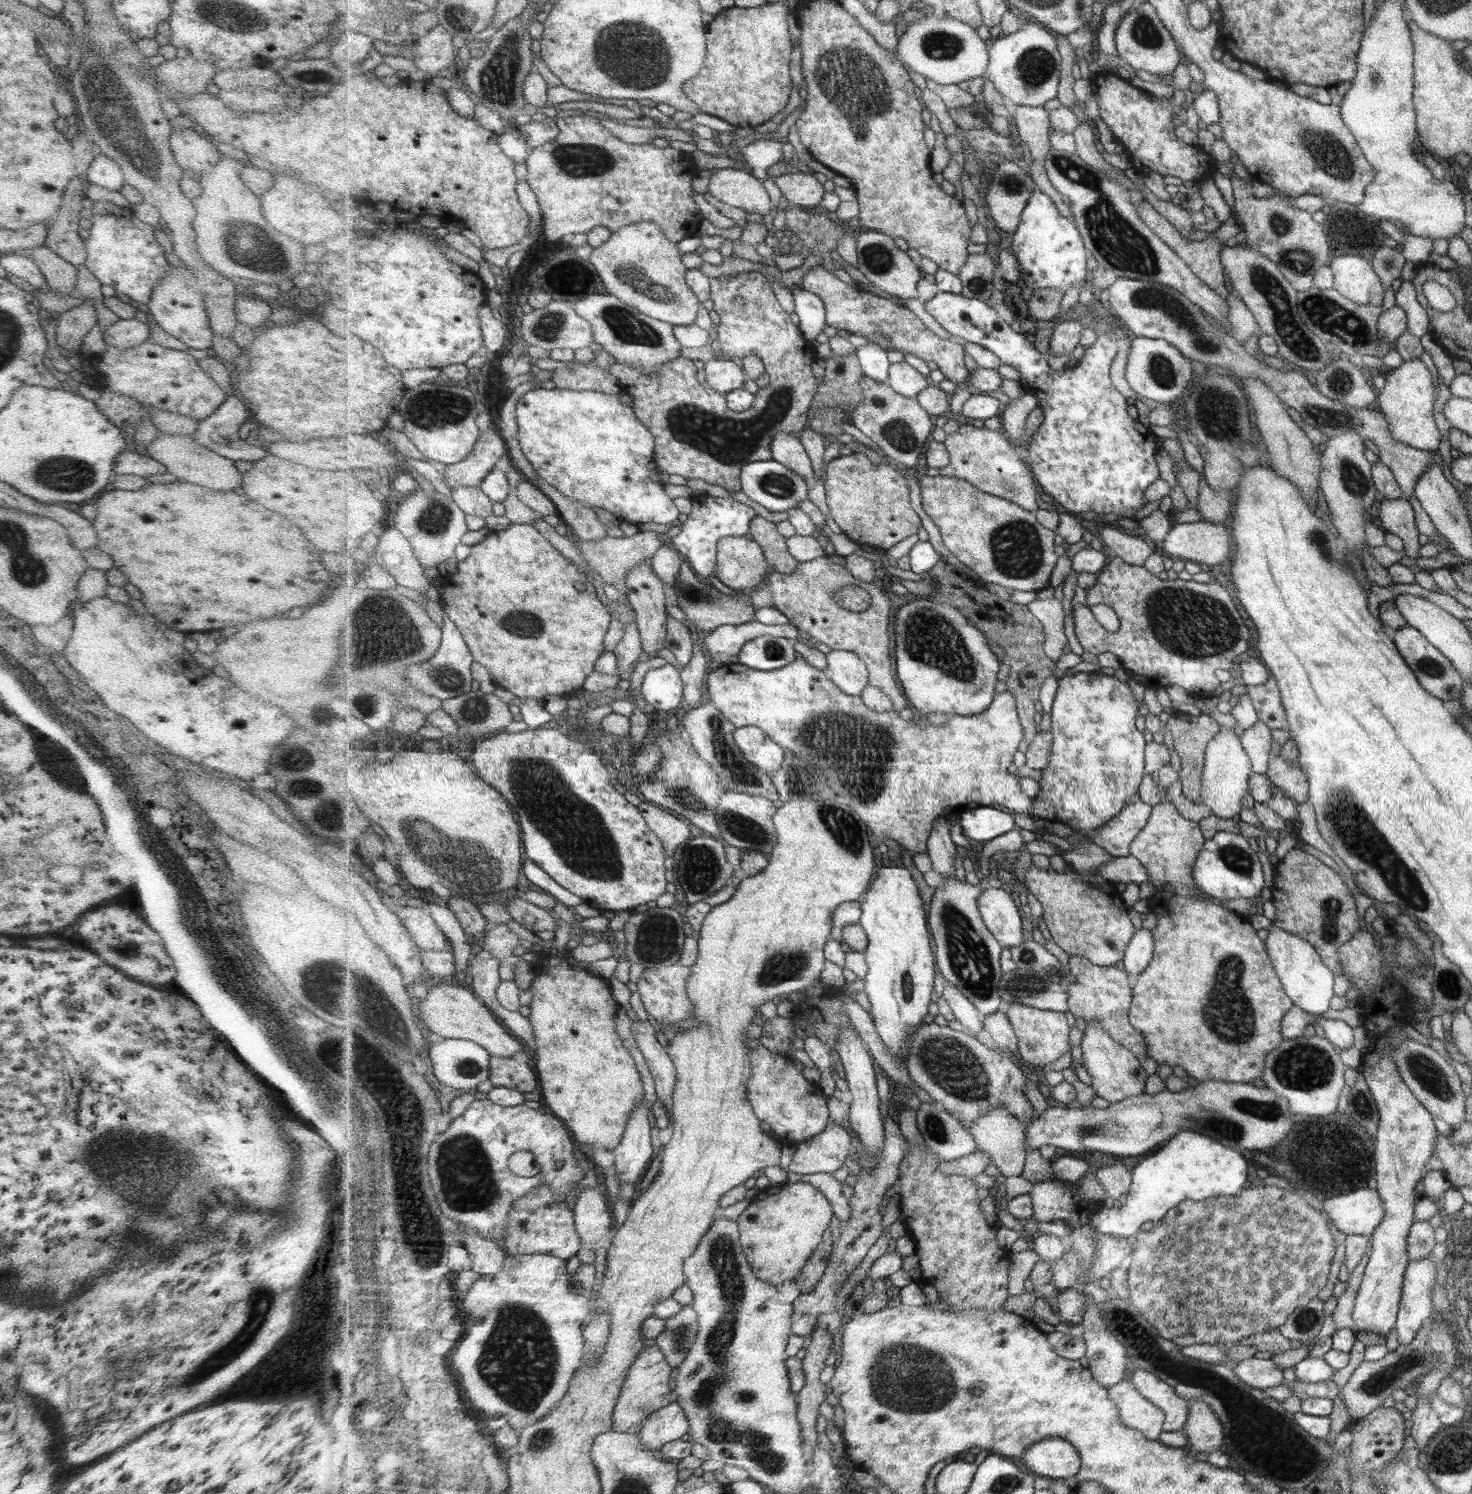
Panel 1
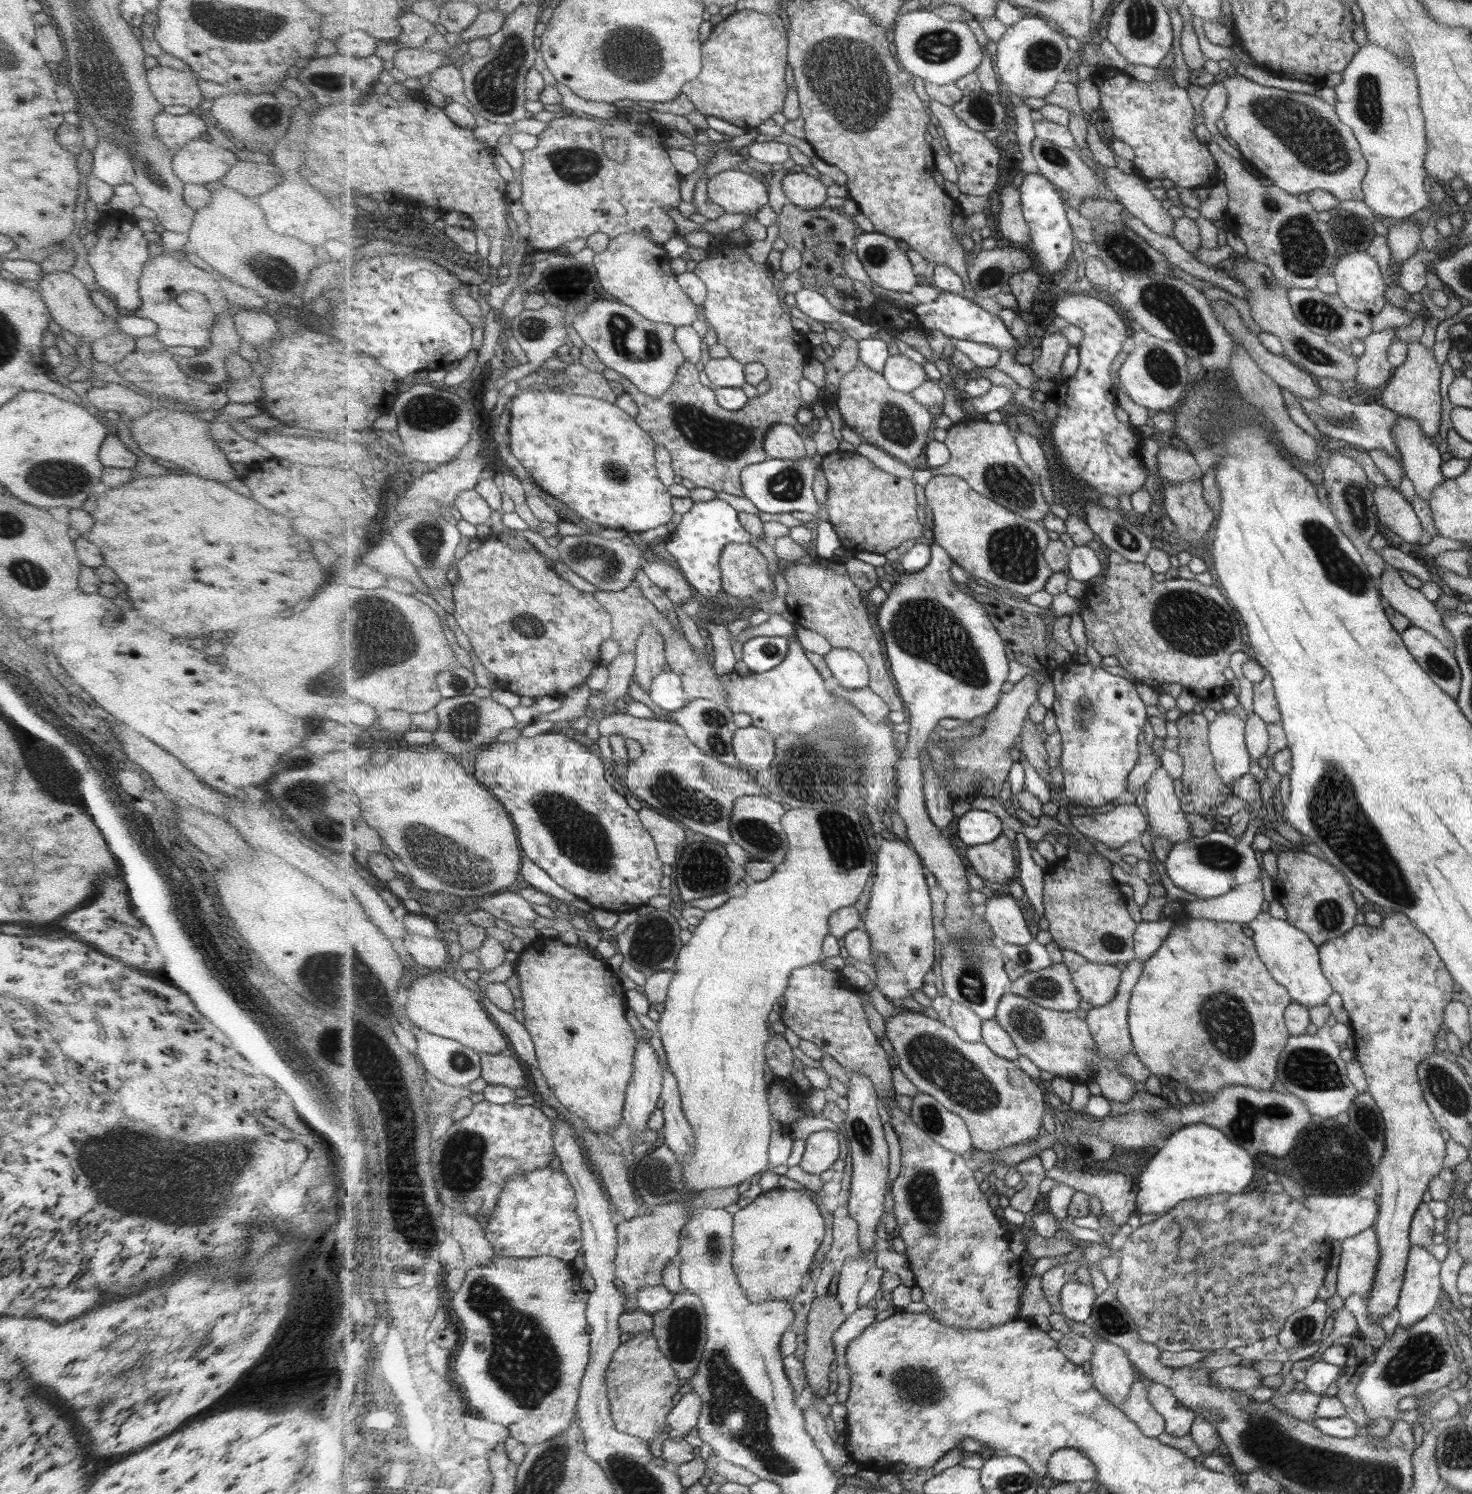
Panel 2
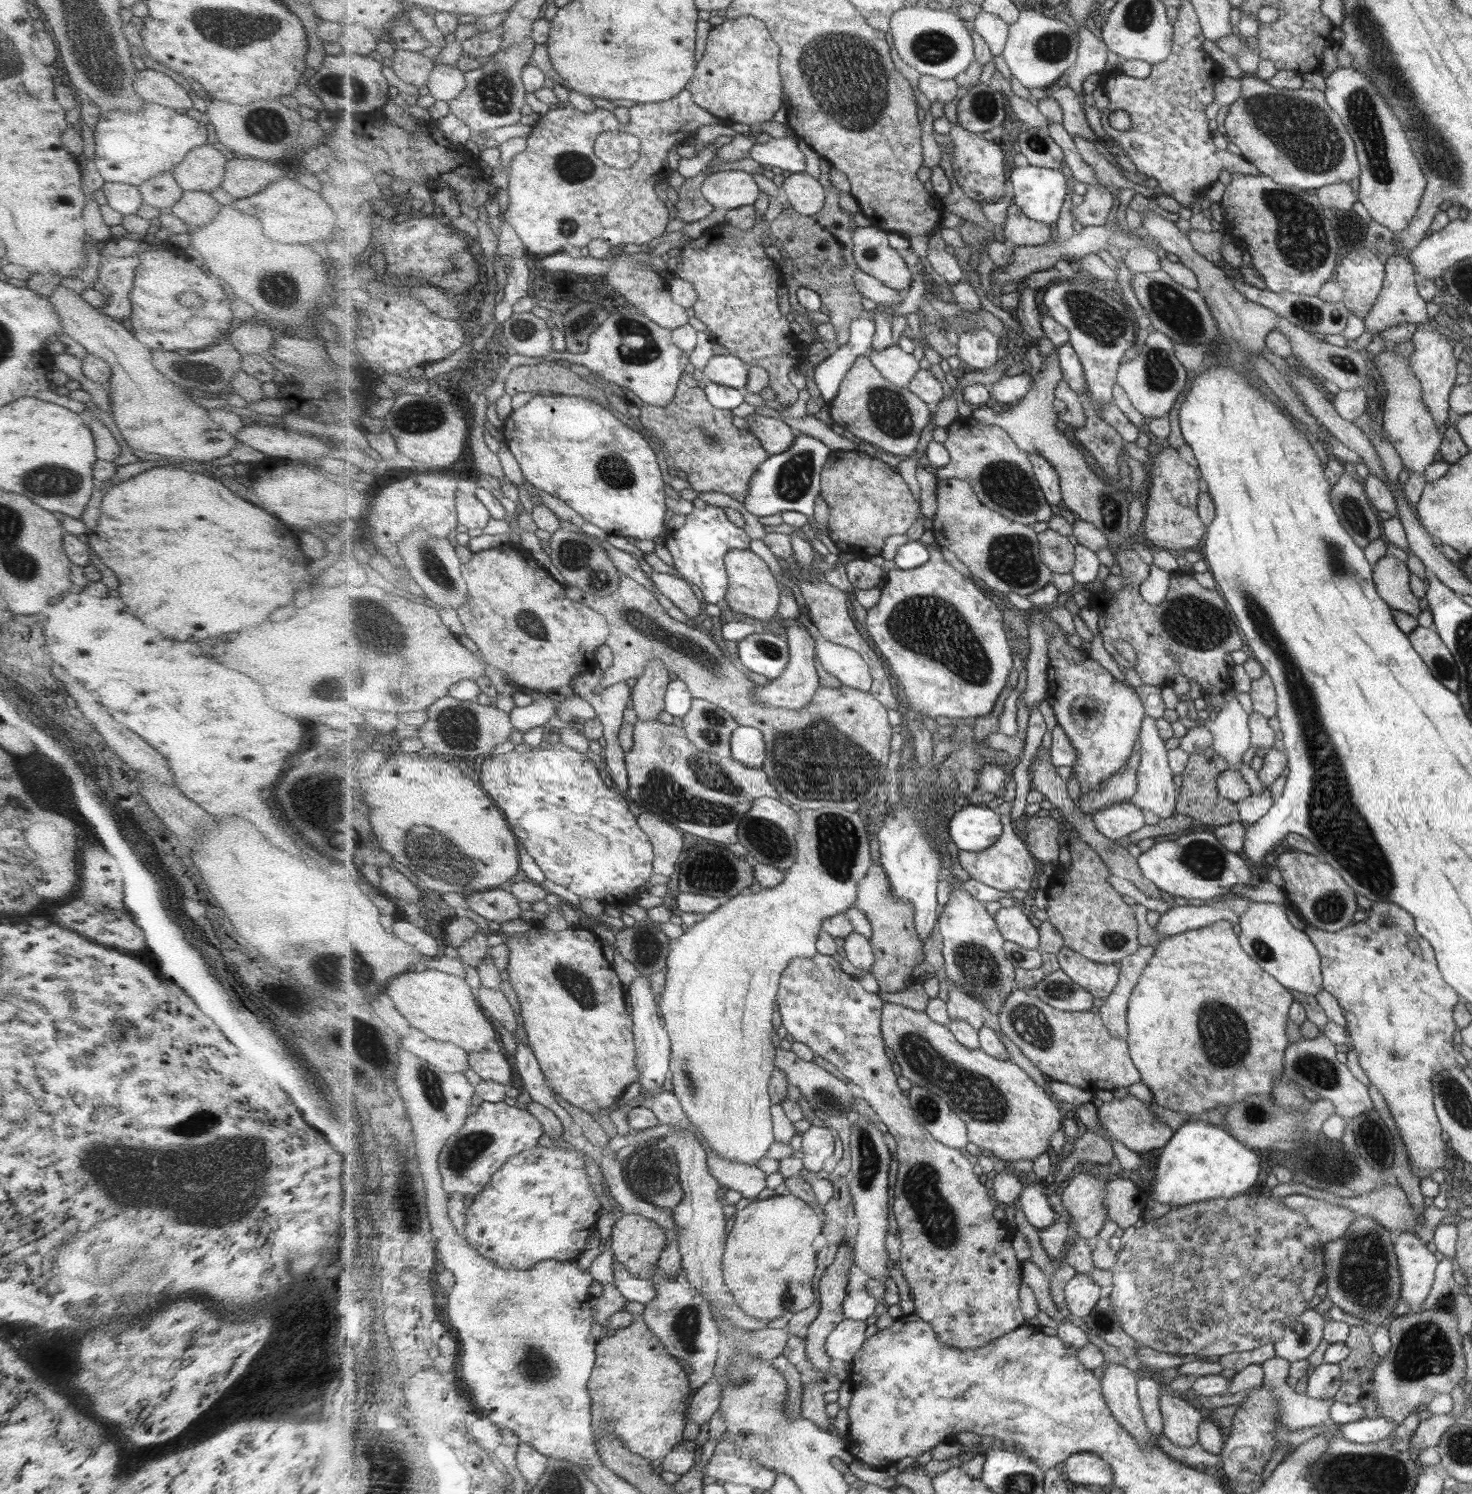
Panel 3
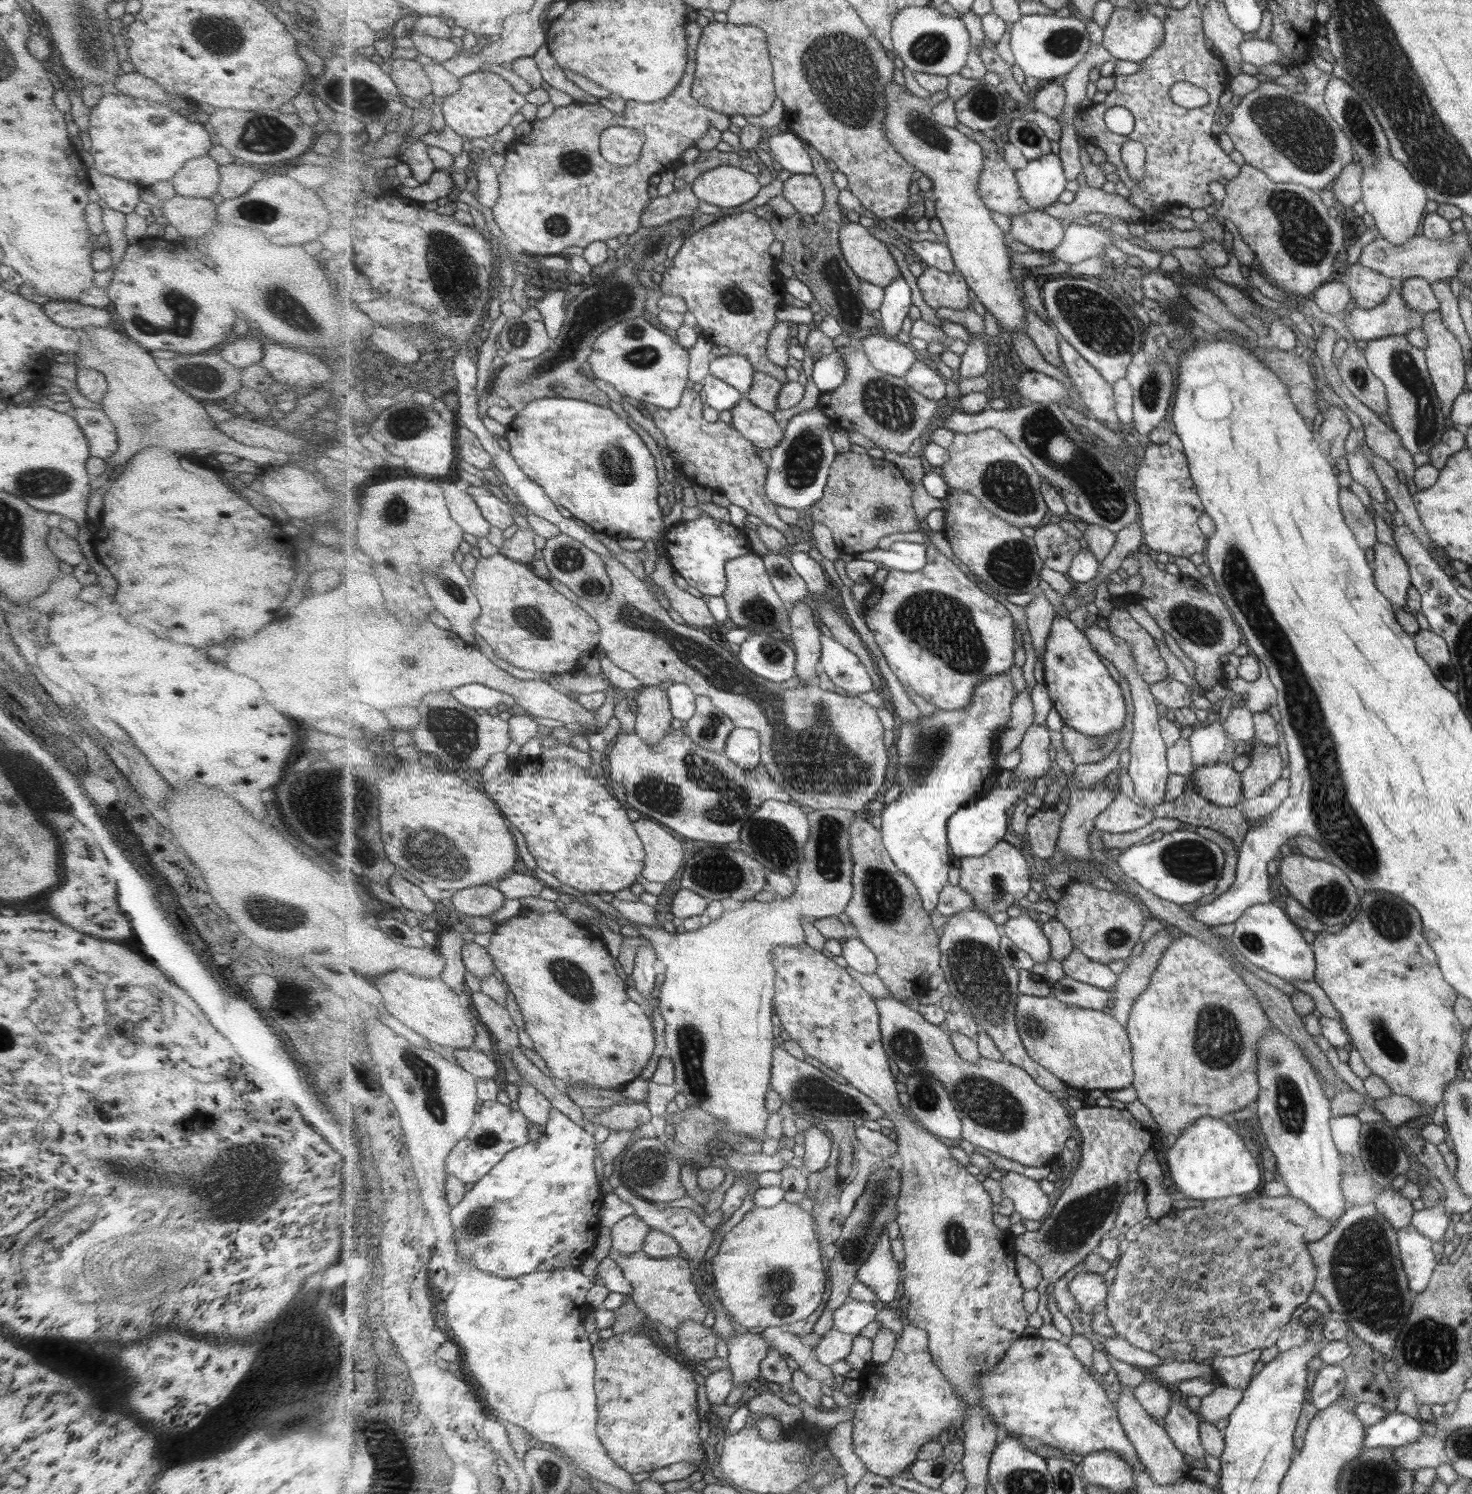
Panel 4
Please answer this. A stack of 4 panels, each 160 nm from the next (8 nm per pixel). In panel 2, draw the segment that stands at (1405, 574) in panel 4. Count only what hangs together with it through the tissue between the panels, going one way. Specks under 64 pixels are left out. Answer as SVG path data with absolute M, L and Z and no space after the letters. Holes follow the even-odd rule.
M1386 567L1380 577L1379 594L1383 596L1383 601L1403 615L1411 626L1433 634L1444 647L1453 652L1454 642L1442 626L1442 613L1437 613L1436 605L1427 601L1418 590L1406 586L1397 569Z

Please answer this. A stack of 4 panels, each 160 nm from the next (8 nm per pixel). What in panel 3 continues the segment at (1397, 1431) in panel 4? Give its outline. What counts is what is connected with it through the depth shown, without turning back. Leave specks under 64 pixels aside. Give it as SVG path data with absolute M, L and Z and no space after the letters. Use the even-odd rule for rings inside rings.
M1363 1418L1349 1424L1336 1426L1336 1434L1340 1439L1346 1439L1359 1445L1365 1445L1387 1439L1396 1425L1385 1422L1385 1418Z

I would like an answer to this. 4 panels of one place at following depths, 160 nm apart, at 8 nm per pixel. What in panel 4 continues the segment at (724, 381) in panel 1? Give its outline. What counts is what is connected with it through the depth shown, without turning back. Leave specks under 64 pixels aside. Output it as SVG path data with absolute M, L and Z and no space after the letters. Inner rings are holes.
M731 354L713 358L710 373L734 386L747 398L754 385L755 366L743 355Z

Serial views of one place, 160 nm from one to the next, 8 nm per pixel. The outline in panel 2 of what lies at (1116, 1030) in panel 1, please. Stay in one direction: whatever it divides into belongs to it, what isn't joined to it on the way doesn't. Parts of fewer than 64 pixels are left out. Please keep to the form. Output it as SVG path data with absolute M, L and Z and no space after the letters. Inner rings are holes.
M1071 950L1063 951L1063 963L1070 969L1082 1000L1093 1008L1109 1006L1119 992L1122 972L1109 964L1095 964Z

